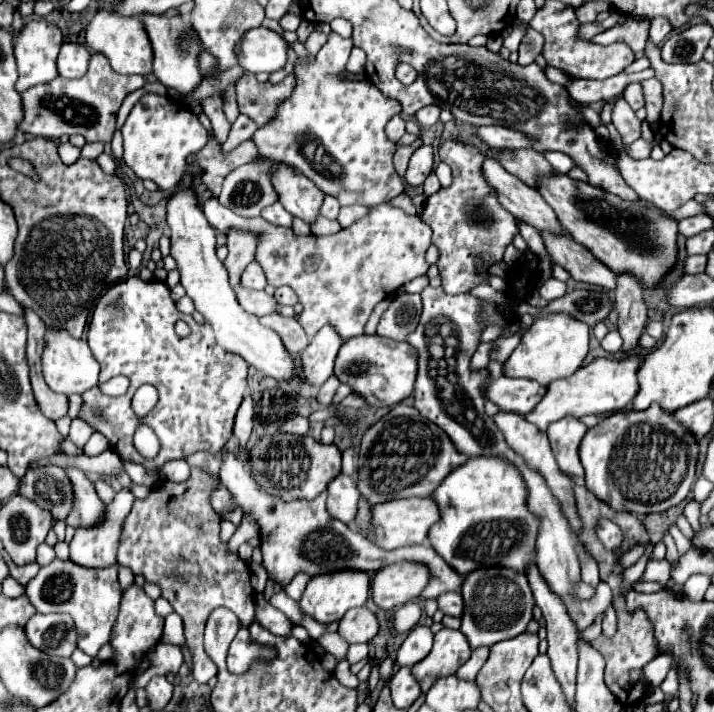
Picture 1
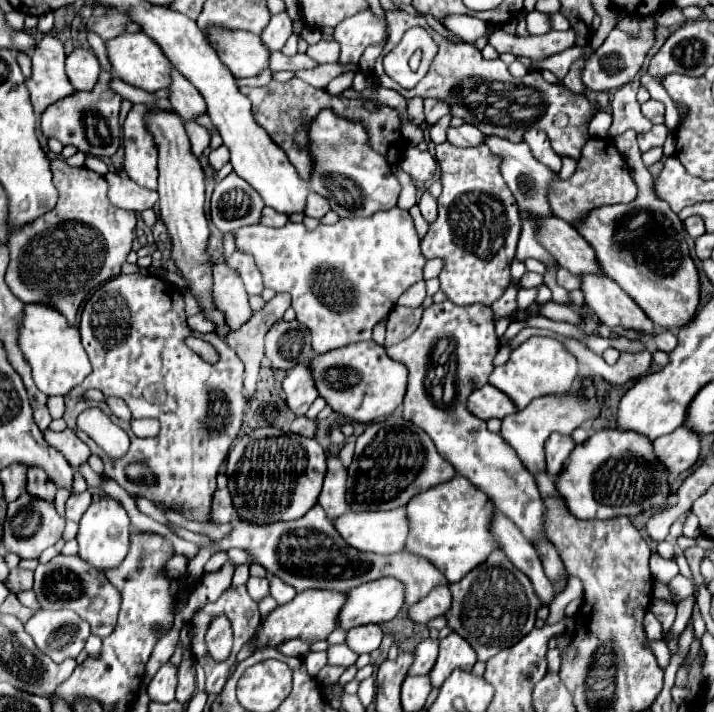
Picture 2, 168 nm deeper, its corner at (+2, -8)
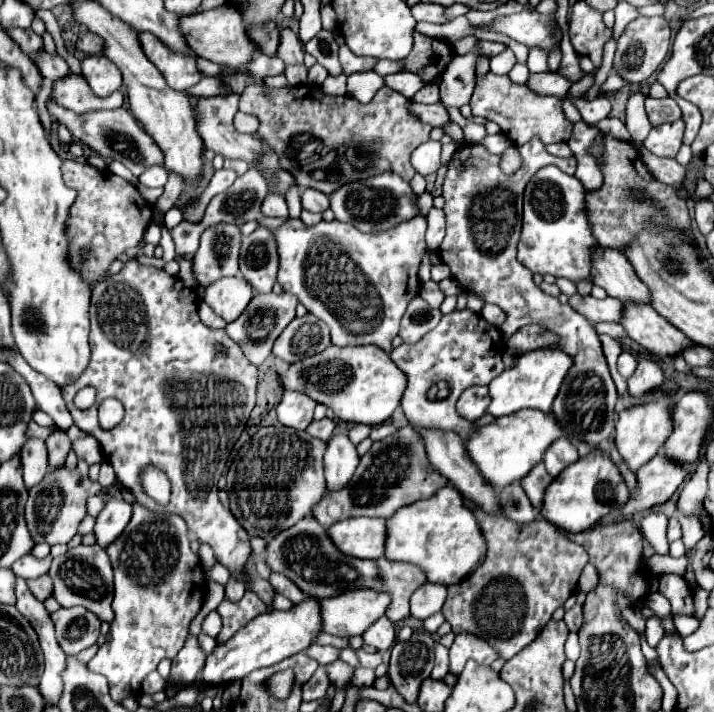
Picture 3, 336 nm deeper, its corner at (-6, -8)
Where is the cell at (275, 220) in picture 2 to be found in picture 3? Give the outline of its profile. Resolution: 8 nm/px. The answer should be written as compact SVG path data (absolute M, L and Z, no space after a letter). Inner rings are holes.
M267 193L263 199L263 215L265 217L287 217L287 203L283 195L277 193Z

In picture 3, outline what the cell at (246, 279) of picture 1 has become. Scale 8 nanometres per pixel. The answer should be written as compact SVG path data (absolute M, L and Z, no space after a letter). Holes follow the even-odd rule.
M259 225L243 239L239 267L245 281L259 293L269 293L277 281L279 255L271 229Z

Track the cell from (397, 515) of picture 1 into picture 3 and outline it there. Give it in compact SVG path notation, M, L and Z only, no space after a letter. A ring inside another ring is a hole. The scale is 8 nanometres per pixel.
M353 517L339 521L327 529L335 547L341 553L359 559L379 559L383 557L385 545L385 519Z

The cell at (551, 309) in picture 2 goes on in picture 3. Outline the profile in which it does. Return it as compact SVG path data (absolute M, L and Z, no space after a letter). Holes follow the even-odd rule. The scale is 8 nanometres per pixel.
M599 323L599 325L595 325L595 329L597 329L597 333L609 333L611 337L615 337L619 341L627 339L627 333L623 331L623 325L617 325L617 323Z

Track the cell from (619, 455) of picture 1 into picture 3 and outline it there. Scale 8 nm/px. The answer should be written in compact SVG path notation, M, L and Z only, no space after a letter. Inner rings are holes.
M599 451L579 459L551 481L551 487L547 487L543 497L541 515L567 533L581 533L587 531L587 527L593 527L601 517L609 515L615 509L615 503L621 505L627 499L629 491L623 477L619 475L613 461Z

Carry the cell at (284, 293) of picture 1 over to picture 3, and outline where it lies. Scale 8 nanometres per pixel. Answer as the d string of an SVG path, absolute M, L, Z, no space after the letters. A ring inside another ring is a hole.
M265 293L265 295L255 295L251 299L251 303L245 307L245 311L231 323L227 323L225 331L227 335L241 347L243 355L259 365L263 363L269 355L271 355L271 347L275 343L275 339L281 335L281 331L289 325L291 319L295 319L295 307L297 307L297 297L291 293Z

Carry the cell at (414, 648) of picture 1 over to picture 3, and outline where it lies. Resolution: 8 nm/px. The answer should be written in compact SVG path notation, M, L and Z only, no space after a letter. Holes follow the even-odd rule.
M441 643L435 647L435 667L431 677L435 679L443 679L449 673L449 657L447 657L447 647L443 647Z

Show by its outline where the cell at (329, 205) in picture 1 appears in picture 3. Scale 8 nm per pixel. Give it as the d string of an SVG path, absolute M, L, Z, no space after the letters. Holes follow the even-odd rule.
M305 189L301 195L301 205L307 211L315 211L315 213L323 213L329 207L329 197L317 189Z

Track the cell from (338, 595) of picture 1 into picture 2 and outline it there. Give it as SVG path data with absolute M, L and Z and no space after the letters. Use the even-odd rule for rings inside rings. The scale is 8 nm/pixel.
M311 589L311 591L303 591L297 593L293 601L279 605L273 613L269 613L257 633L255 633L255 645L257 647L277 647L283 641L289 639L301 639L307 643L315 643L319 639L327 639L333 629L339 627L339 607L343 607L343 603L347 603L347 593L339 593L339 591L323 591L323 589Z

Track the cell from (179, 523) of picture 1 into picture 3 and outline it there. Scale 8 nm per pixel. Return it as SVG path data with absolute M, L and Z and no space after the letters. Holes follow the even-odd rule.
M251 589L237 603L231 603L227 599L221 601L217 613L223 617L223 629L217 637L217 643L225 643L227 639L231 639L231 635L235 635L241 627L245 627L251 619L255 619L263 611L267 611L267 605Z

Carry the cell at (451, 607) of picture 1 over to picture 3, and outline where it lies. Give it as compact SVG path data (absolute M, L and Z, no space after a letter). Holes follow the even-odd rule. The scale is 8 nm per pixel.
M423 583L423 587L415 589L411 595L411 615L415 619L427 619L433 613L441 611L443 603L447 599L447 587L439 583Z

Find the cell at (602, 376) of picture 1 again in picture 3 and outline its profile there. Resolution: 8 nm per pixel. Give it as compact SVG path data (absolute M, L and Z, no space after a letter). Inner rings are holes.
M523 409L513 415L499 417L493 423L473 431L473 435L465 441L465 451L469 459L475 463L485 483L493 485L493 489L503 489L511 483L521 481L543 459L547 447L561 435L563 433L559 429L559 423L551 413Z

